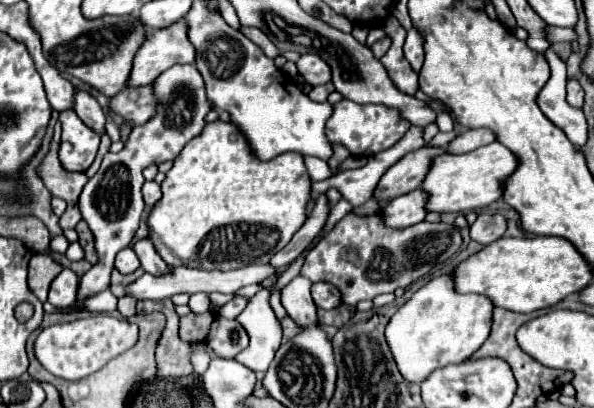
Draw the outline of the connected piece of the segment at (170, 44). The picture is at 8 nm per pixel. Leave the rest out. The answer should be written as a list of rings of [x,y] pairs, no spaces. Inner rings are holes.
[[[185,19],[157,31],[147,31],[147,41],[137,51],[129,85],[151,85],[161,71],[177,63],[193,63],[195,51],[187,37]]]

